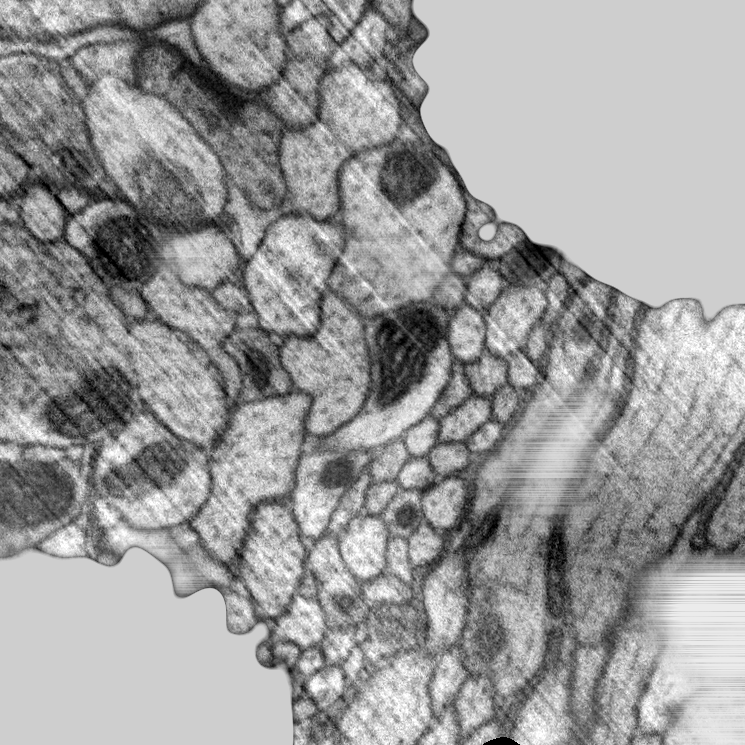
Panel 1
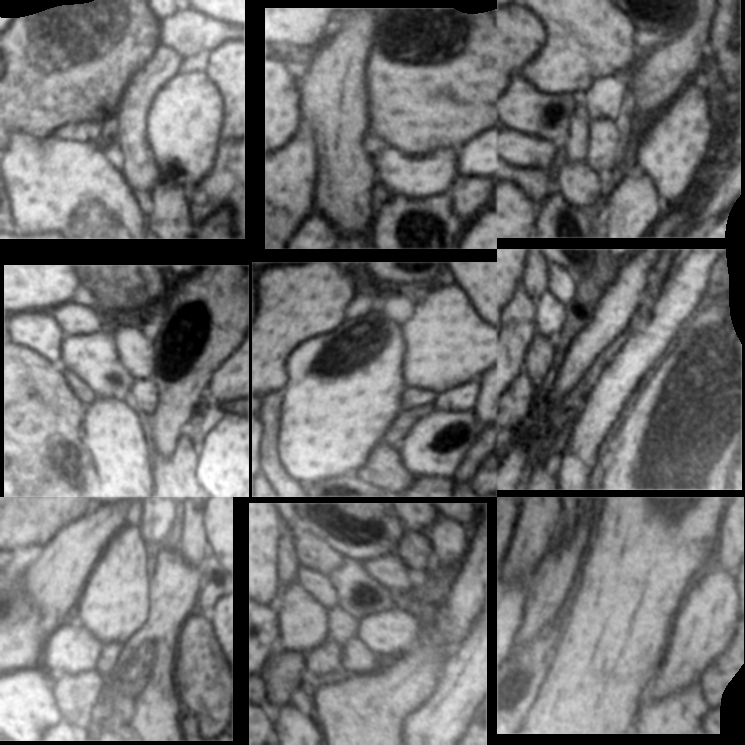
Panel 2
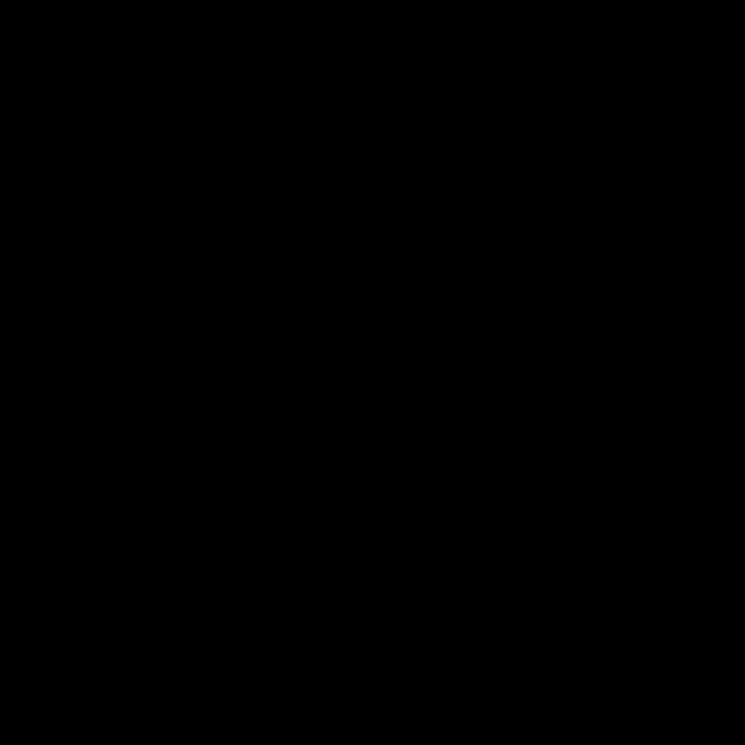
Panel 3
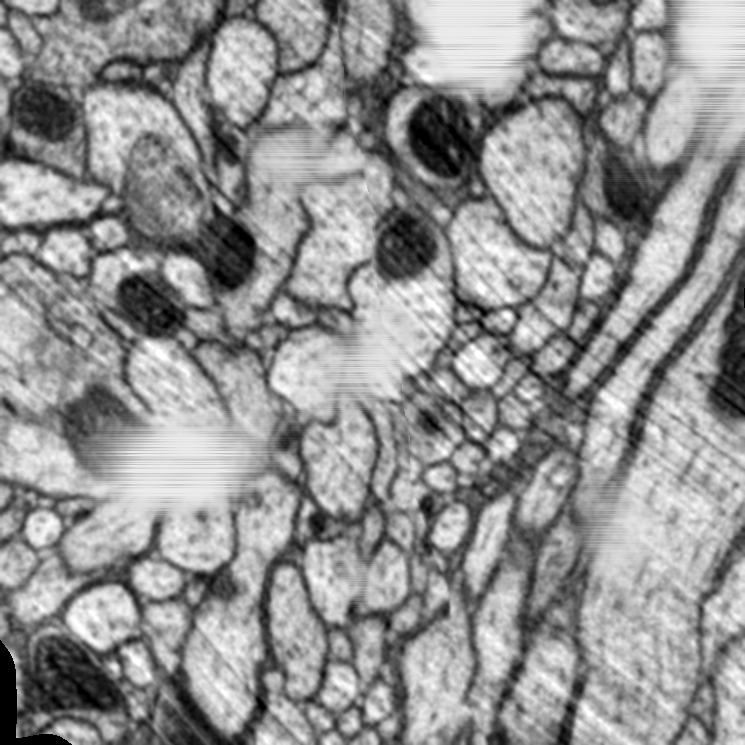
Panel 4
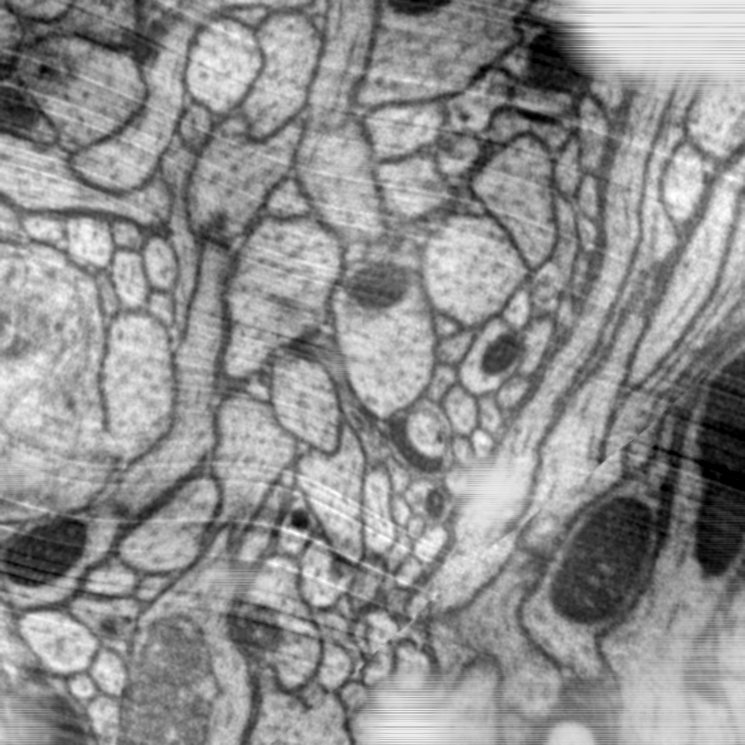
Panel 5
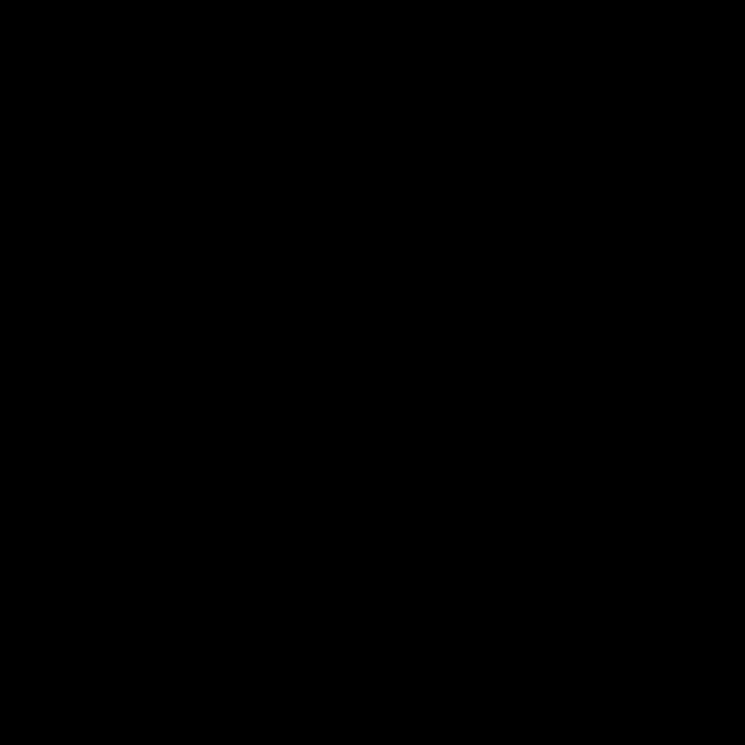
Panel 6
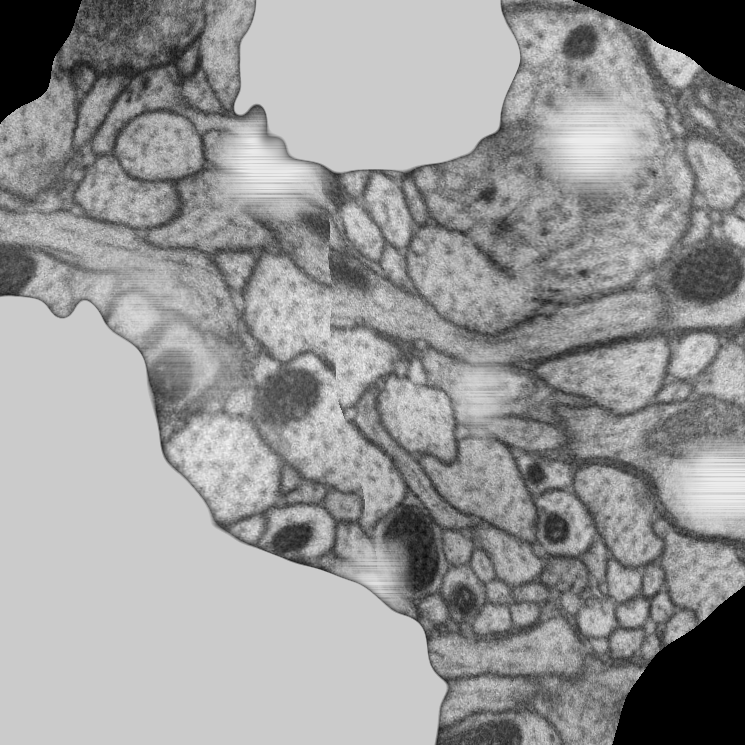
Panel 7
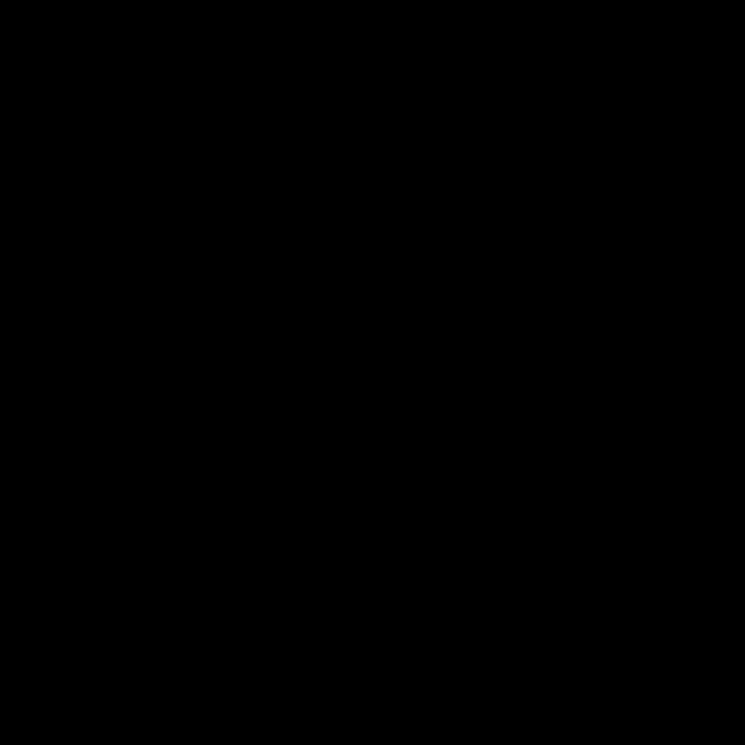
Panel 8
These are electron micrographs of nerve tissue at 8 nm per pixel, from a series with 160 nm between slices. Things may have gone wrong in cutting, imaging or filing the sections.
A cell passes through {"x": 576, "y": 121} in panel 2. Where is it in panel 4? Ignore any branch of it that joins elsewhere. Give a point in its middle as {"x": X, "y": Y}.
{"x": 618, "y": 81}

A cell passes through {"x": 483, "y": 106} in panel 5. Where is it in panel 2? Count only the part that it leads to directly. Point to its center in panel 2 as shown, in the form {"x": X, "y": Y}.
{"x": 492, "y": 156}

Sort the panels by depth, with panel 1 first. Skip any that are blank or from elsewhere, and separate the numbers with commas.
1, 4, 2, 7, 5

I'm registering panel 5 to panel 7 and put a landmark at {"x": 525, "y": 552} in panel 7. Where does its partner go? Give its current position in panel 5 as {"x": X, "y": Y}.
{"x": 368, "y": 546}

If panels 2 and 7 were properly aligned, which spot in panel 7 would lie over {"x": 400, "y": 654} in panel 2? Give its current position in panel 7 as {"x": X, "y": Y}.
{"x": 503, "y": 642}

